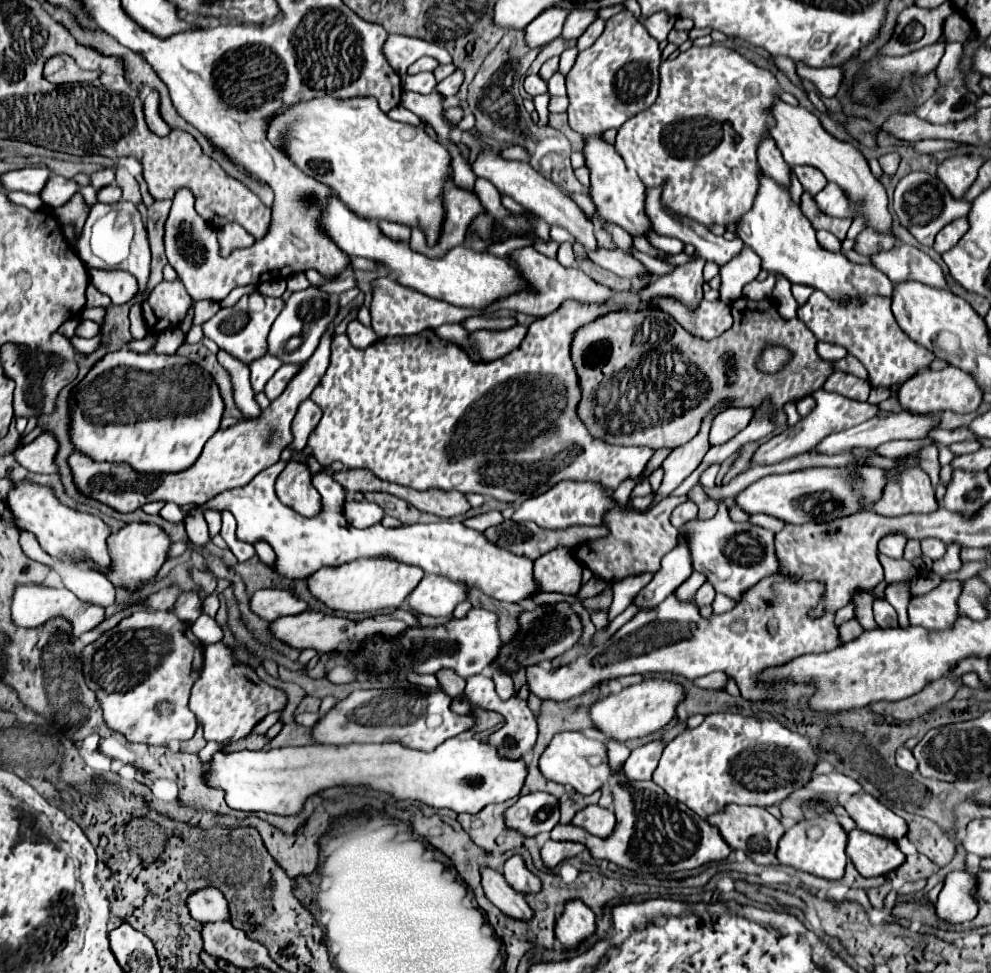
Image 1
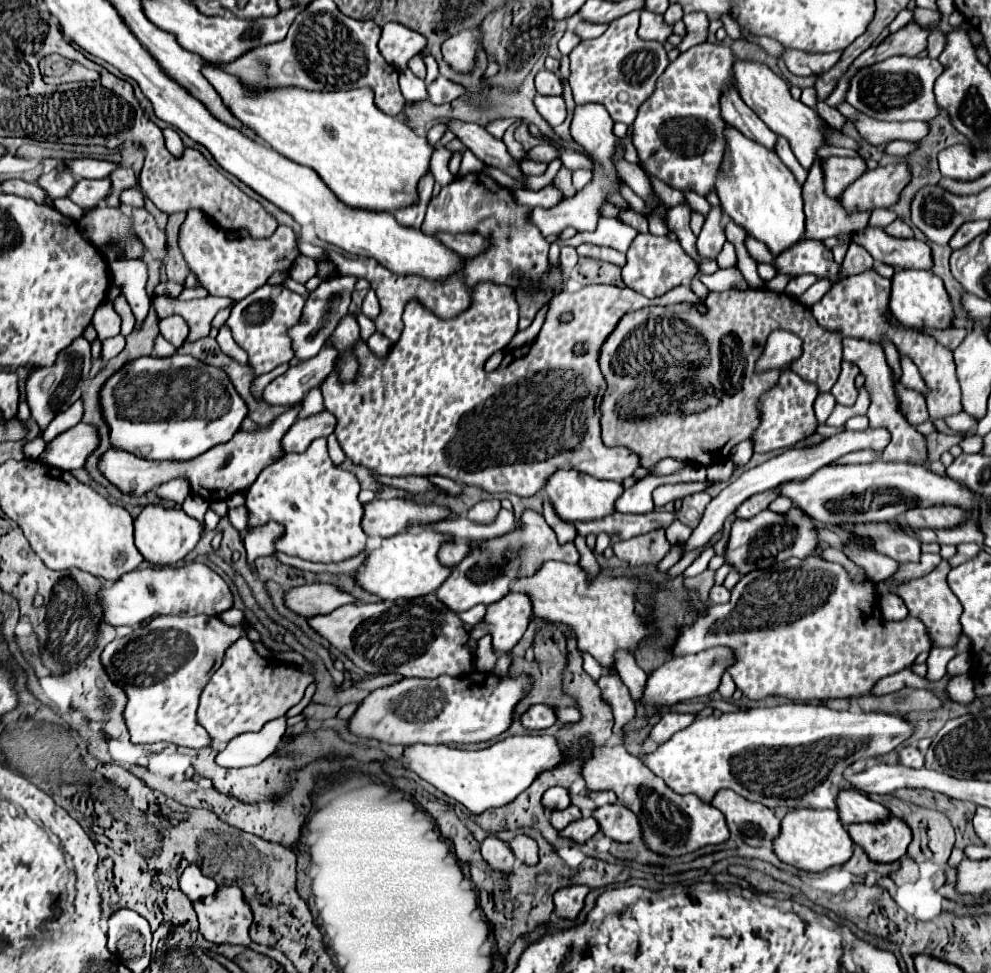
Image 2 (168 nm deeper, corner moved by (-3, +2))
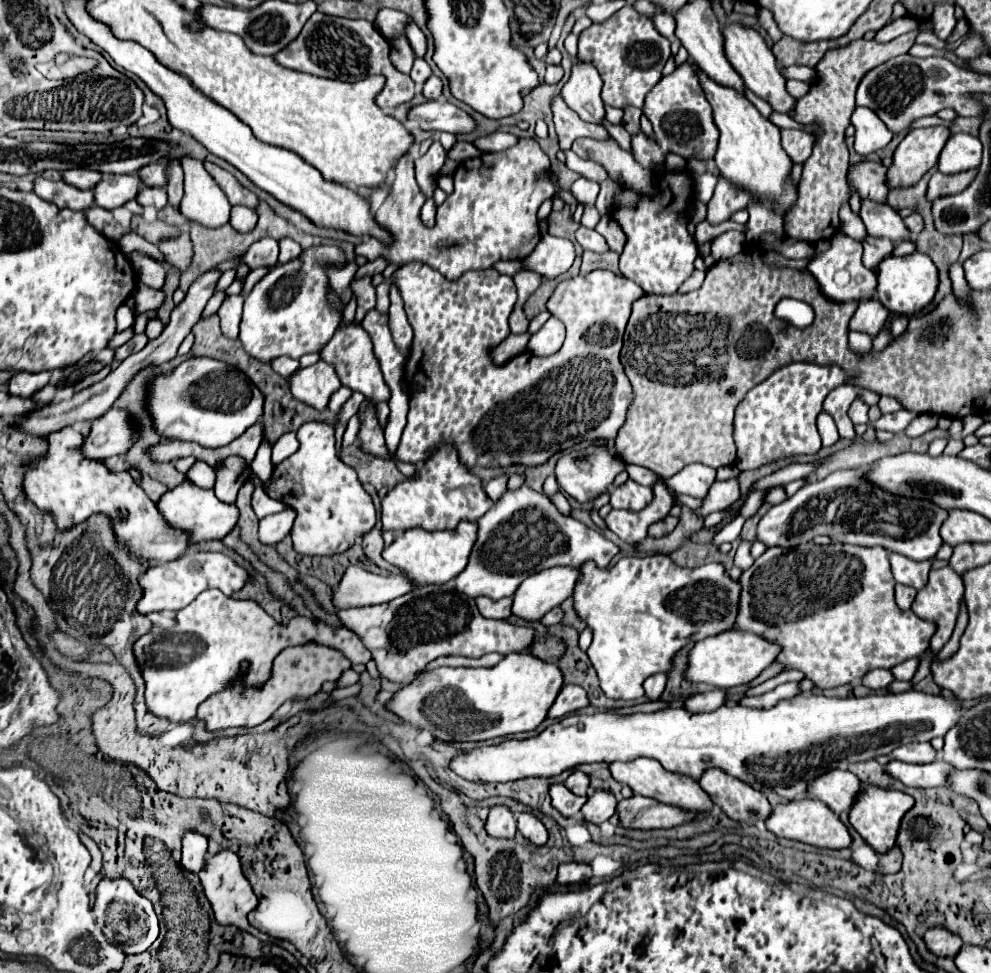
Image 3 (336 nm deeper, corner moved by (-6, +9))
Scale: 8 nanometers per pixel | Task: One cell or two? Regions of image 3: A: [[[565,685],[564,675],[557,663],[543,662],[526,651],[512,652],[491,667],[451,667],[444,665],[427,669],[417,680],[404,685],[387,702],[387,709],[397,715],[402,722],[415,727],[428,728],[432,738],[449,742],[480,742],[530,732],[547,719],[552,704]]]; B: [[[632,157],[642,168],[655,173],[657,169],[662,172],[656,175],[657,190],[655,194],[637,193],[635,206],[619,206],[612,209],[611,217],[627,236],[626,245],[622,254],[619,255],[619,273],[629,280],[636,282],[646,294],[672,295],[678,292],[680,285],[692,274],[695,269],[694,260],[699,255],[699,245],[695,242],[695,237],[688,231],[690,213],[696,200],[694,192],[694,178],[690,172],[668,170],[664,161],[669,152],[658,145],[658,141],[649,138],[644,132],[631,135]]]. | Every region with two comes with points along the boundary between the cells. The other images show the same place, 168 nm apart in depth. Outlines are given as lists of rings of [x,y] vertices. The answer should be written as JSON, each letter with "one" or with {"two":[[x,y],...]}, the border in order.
{"A":"one","B":"one"}

